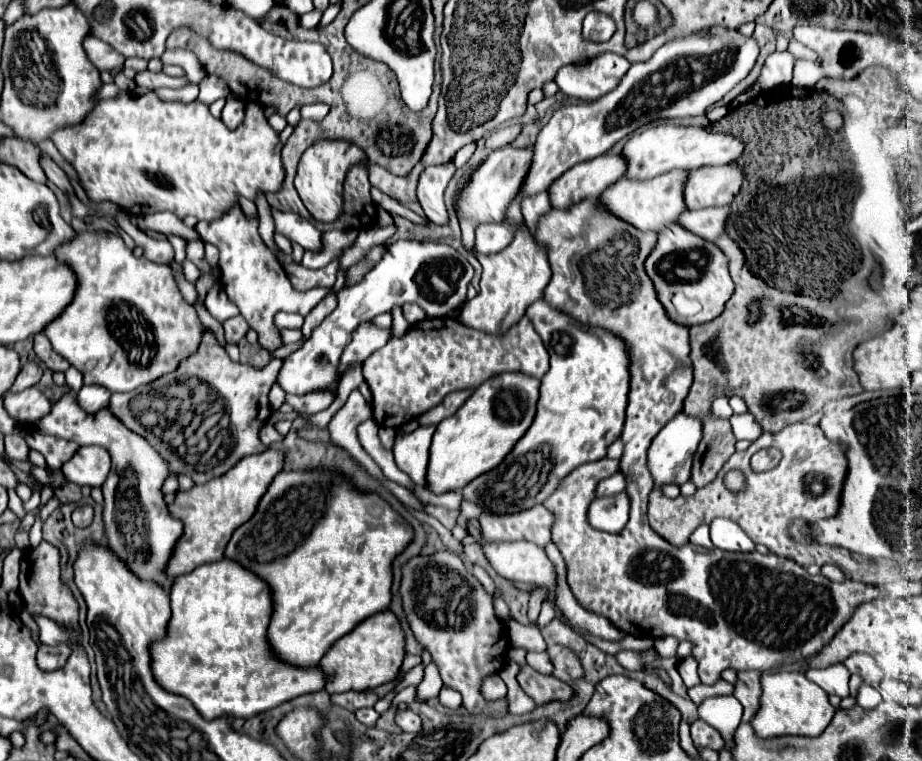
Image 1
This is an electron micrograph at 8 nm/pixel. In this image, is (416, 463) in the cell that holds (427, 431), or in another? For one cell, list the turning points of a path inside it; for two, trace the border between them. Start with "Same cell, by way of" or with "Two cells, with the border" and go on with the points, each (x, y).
Same cell, by way of (422, 447)

